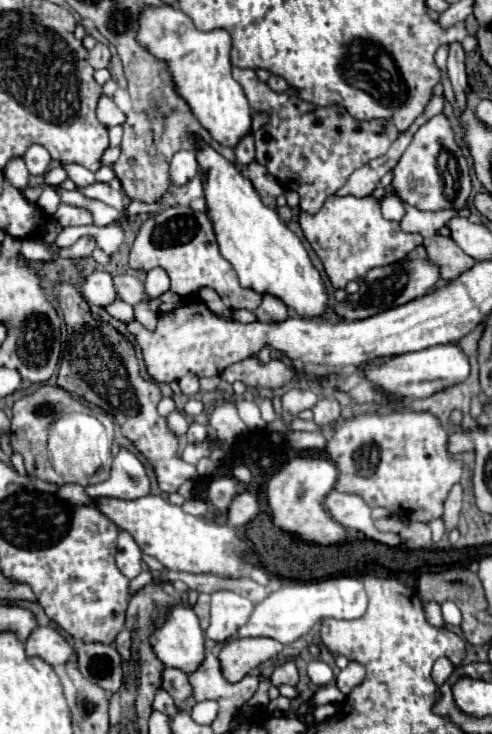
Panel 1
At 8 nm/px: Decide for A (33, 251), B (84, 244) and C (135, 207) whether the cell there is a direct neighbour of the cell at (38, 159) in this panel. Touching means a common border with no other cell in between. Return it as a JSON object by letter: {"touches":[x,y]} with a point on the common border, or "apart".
{"A":"apart","B":"apart","C":"apart"}

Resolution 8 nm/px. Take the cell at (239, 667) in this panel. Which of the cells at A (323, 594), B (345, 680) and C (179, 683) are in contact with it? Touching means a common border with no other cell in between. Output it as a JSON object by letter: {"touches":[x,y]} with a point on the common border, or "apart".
{"A":{"touches":[259,637]},"B":"apart","C":"apart"}

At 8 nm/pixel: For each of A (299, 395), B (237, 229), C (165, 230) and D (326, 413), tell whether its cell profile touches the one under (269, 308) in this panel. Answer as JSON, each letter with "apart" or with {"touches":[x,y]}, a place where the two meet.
{"A":"apart","B":{"touches":[279,298]},"C":{"touches":[261,302]},"D":"apart"}

